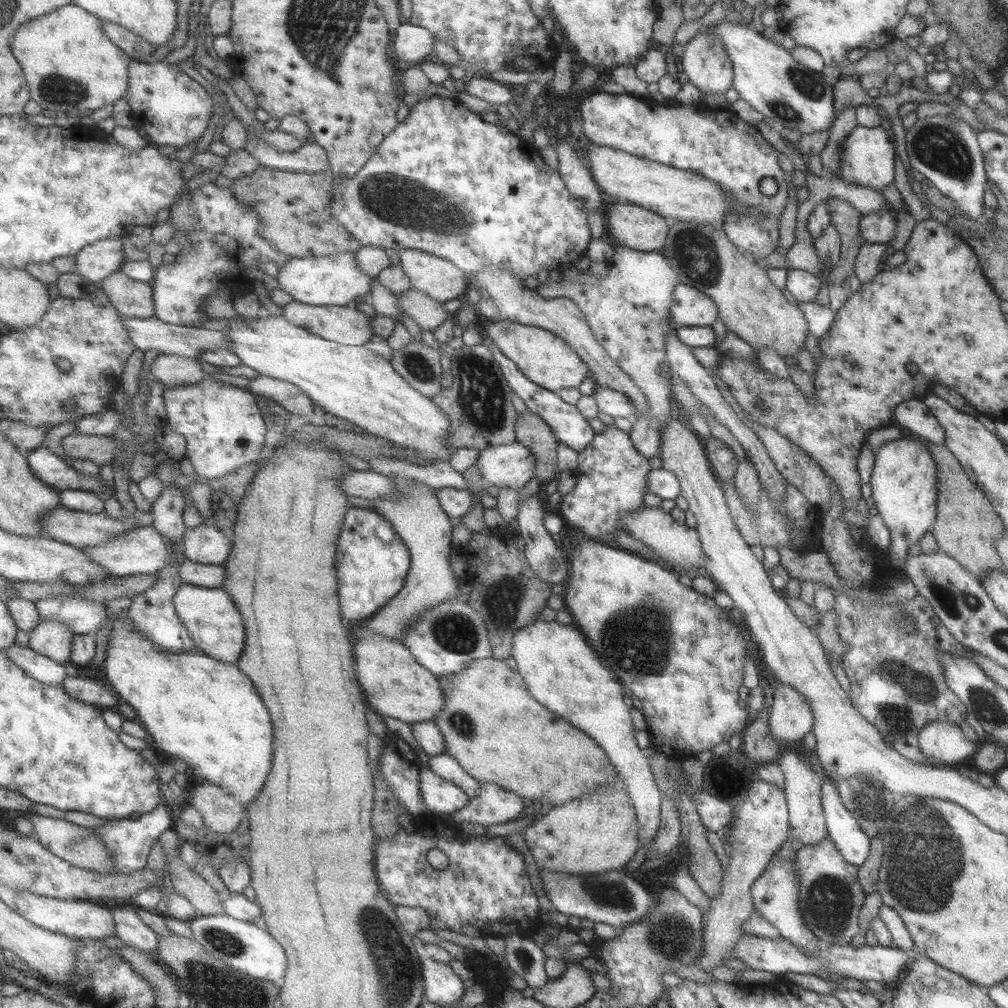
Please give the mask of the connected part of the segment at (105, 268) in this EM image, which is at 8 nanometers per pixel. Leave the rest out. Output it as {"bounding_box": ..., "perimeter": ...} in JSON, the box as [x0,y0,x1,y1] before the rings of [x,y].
{"bounding_box":[77,237,127,282],"perimeter":[[[123,237],[110,238],[96,242],[96,244],[87,246],[77,254],[77,273],[85,276],[88,280],[94,282],[103,282],[111,274],[122,270],[127,258],[124,254],[126,241]]]}

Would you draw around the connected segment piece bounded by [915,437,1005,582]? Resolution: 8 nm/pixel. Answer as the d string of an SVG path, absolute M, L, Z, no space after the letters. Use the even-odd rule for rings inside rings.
M917 437L915 440L922 442L936 463L937 517L931 534L935 537L939 550L955 558L970 574L976 575L980 582L986 571L1004 571L994 544L998 538L1002 538L1005 527L990 499L980 486L970 480L957 458L945 445L936 445Z

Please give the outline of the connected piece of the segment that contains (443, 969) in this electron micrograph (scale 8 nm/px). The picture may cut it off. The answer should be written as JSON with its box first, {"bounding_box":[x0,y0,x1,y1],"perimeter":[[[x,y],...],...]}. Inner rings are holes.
{"bounding_box":[422,953,467,1006],"perimeter":[[[427,953],[422,955],[425,994],[430,1001],[451,1006],[466,996],[467,982],[462,980],[450,963],[439,961]]]}

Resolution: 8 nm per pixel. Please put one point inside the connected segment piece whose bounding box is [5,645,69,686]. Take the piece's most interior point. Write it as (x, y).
(50, 671)

